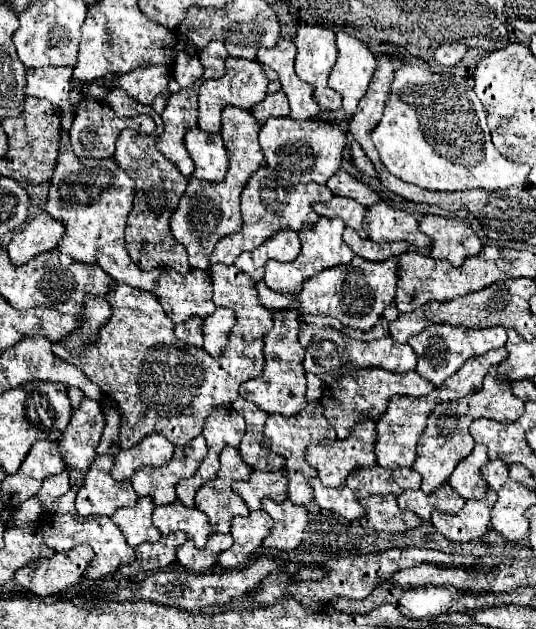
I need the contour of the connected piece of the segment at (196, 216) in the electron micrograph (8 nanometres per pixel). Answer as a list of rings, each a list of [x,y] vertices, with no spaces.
[[[227,106],[223,110],[223,130],[221,136],[225,140],[225,148],[229,154],[229,170],[223,182],[213,184],[213,182],[199,182],[195,190],[189,190],[187,194],[181,196],[179,206],[175,214],[171,216],[171,232],[177,242],[181,242],[191,254],[197,254],[197,264],[191,264],[191,268],[205,270],[209,264],[209,256],[215,248],[215,244],[229,236],[237,234],[241,230],[241,214],[239,214],[239,196],[247,180],[251,178],[253,172],[259,170],[263,164],[263,152],[257,142],[259,134],[259,122],[241,108]]]

